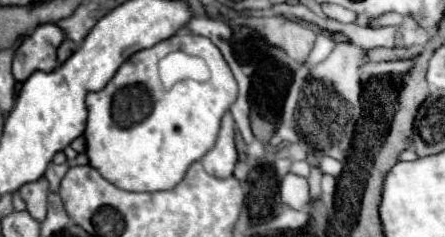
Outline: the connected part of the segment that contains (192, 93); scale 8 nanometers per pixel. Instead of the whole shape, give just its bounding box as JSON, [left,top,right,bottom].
[83,32,237,190]

